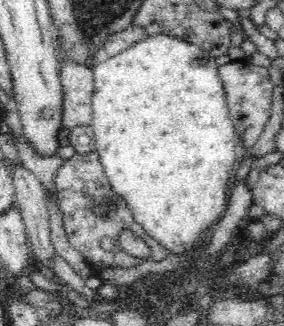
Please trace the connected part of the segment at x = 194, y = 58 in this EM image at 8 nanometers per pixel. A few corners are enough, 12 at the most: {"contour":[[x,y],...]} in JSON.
{"contour":[[167,34],[95,64],[113,192],[190,254],[237,134],[215,57]]}

